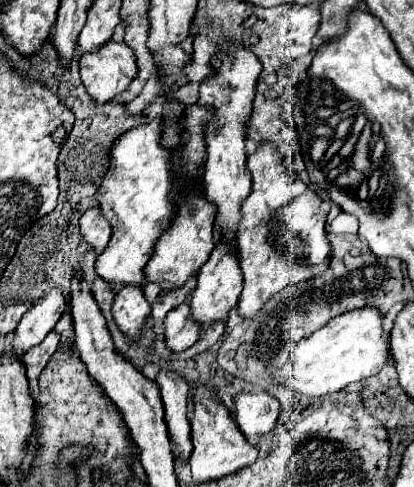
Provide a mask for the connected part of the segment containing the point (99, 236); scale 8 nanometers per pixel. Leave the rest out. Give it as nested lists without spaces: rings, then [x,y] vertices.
[[[92,207],[90,211],[86,211],[80,219],[80,231],[84,235],[84,239],[92,245],[92,249],[96,253],[100,253],[106,243],[110,241],[110,223],[104,215],[100,215],[100,209],[98,207]]]

